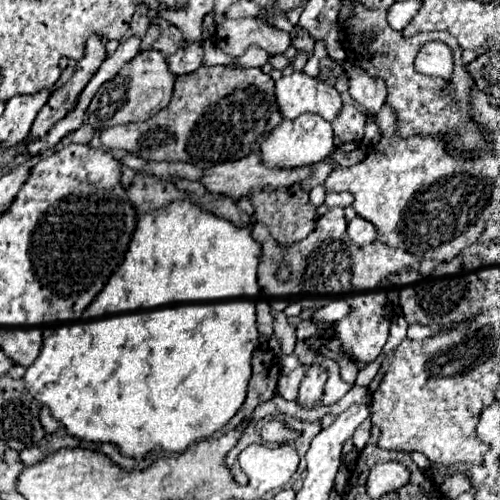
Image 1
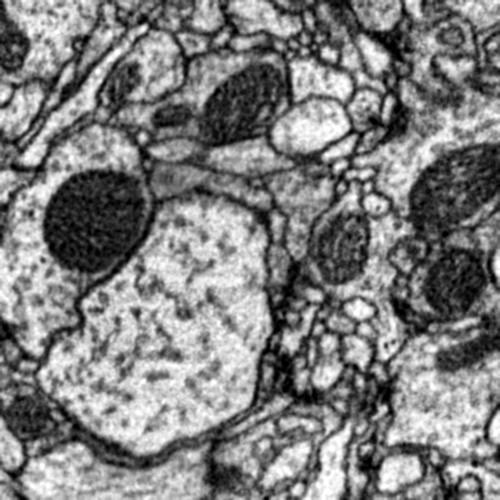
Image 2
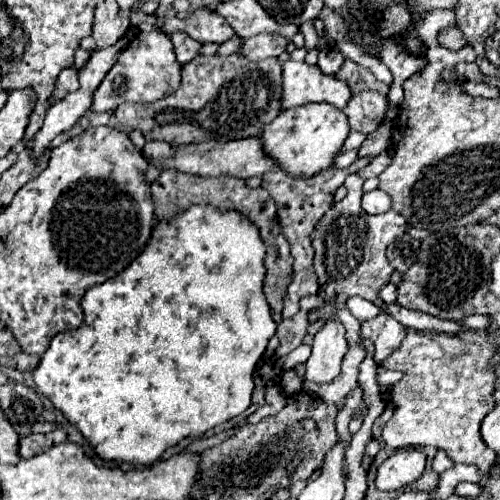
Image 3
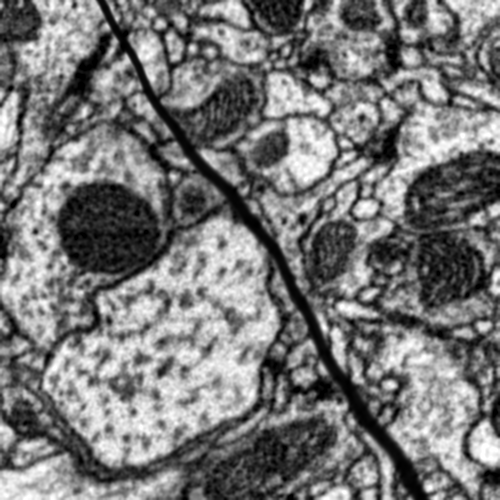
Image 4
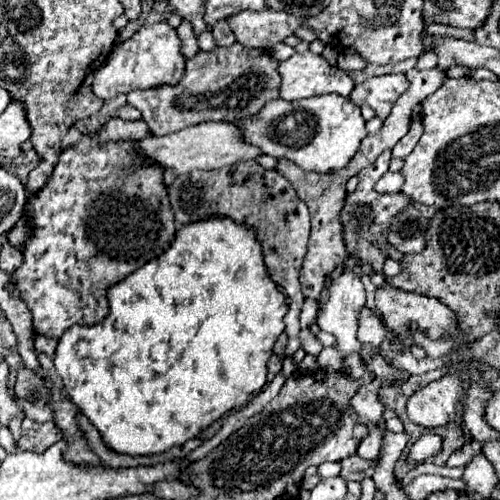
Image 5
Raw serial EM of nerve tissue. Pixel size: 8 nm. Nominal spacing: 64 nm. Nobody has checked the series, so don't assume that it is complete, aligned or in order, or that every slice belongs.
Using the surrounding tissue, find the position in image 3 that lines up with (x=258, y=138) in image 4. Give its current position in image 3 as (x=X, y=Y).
(x=267, y=131)

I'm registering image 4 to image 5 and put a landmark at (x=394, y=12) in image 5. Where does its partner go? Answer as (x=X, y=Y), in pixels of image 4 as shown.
(x=366, y=40)

